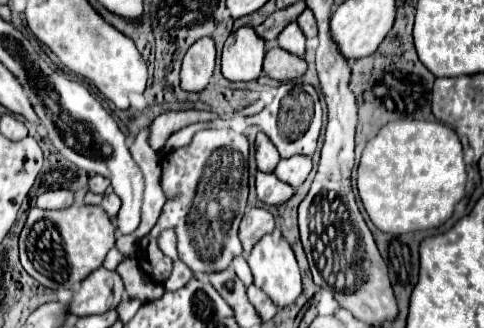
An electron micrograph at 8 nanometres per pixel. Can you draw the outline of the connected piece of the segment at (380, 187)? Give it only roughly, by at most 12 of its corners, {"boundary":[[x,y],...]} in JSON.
{"boundary":[[385,124],[357,188],[381,232],[437,228],[465,196],[457,134]]}

